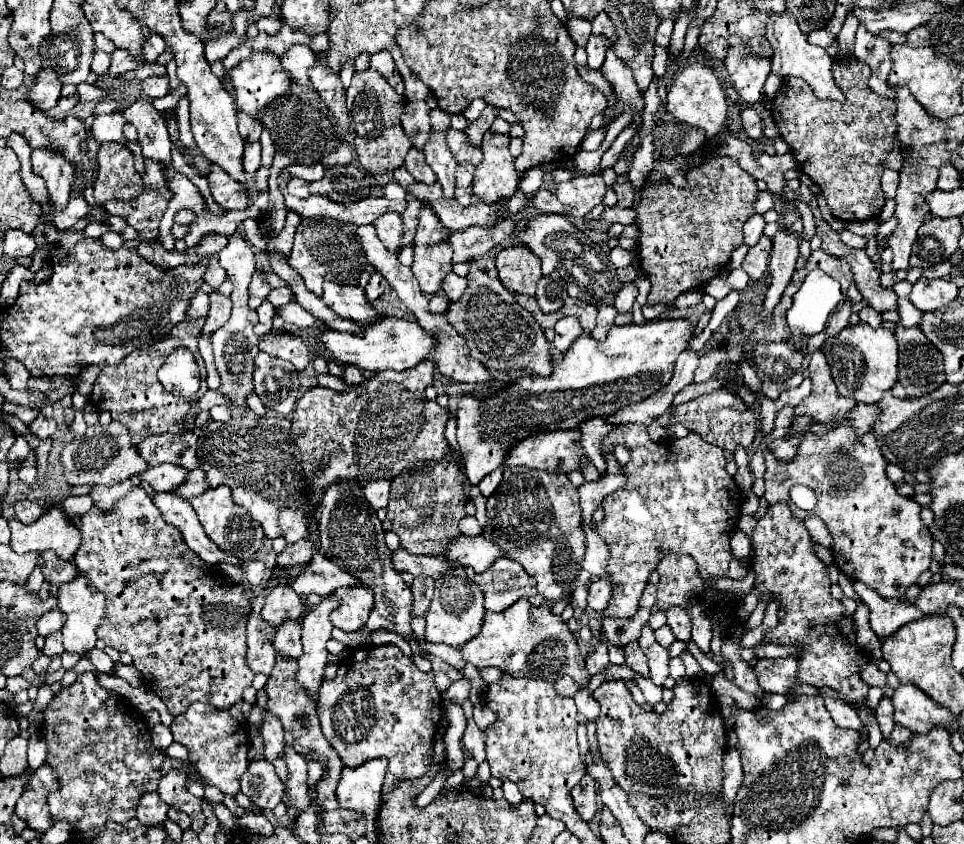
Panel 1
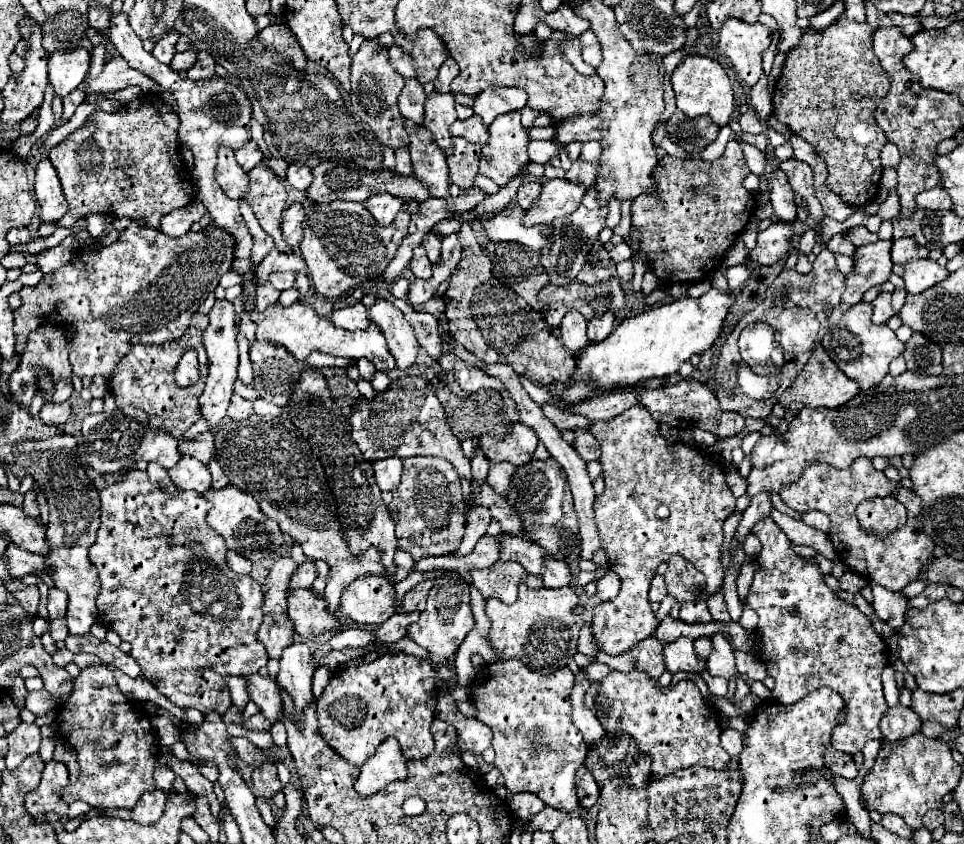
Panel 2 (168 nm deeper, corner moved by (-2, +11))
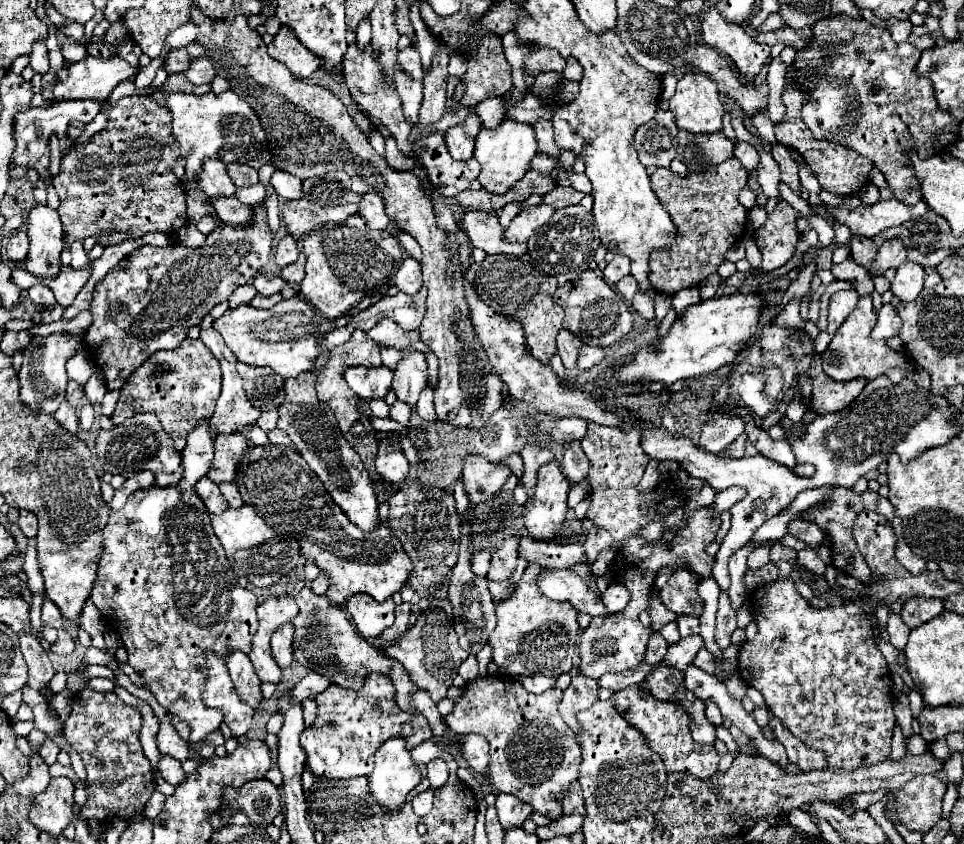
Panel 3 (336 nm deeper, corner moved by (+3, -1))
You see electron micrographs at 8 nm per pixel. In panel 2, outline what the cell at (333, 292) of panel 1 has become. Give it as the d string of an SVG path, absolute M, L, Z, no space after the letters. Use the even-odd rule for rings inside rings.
M379 300L375 306L369 308L369 312L371 312L371 320L383 332L389 350L397 362L397 368L399 370L411 368L417 360L419 342L413 326L405 320L403 312L385 300Z

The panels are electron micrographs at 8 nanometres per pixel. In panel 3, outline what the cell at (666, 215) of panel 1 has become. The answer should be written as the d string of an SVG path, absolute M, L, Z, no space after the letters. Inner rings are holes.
M732 156L714 168L688 174L686 178L674 174L670 168L656 168L650 178L652 190L664 210L672 216L678 232L672 246L650 252L648 278L654 290L672 296L684 288L698 286L702 280L716 274L718 266L724 262L726 250L742 238L748 210L738 202L738 194L748 182L748 172Z

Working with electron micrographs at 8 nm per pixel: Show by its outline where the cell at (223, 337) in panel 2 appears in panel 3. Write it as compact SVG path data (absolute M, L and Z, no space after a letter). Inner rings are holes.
M210 418L198 420L188 434L186 448L182 450L184 476L178 486L136 490L130 494L122 510L110 510L110 520L102 530L104 552L100 556L98 576L90 594L94 606L104 618L104 624L122 638L128 652L128 664L142 676L144 688L156 696L158 704L166 708L168 714L190 726L190 758L198 758L198 742L202 742L212 730L218 730L224 718L218 708L210 708L202 700L206 686L206 650L212 650L220 658L226 658L236 650L250 654L252 636L258 628L258 600L250 590L238 584L238 578L224 556L224 548L214 536L210 514L206 512L202 500L198 500L198 494L192 490L198 478L206 476L210 470L214 442L216 432Z

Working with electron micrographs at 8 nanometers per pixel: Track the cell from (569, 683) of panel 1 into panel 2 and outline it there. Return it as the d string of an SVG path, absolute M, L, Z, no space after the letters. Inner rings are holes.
M595 662L595 664L591 664L591 666L585 668L585 674L587 674L587 678L589 678L591 682L603 680L609 672L611 672L611 668L609 668L607 664L599 664L599 662Z

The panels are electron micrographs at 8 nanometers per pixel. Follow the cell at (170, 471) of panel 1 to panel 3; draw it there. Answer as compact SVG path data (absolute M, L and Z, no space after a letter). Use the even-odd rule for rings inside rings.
M206 476L200 478L196 484L194 484L194 492L202 498L206 510L210 514L222 514L226 508L228 508L228 502L224 500L224 496L220 494L218 486L214 482L210 482Z

